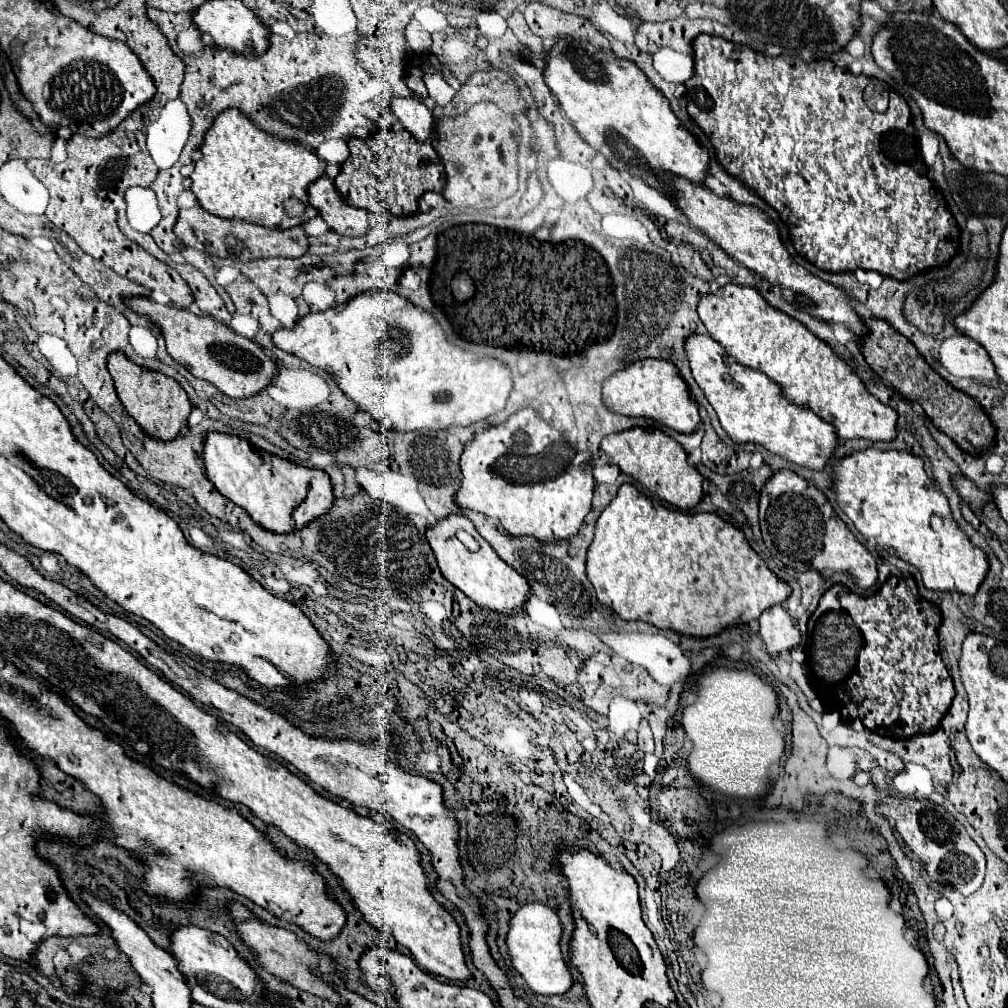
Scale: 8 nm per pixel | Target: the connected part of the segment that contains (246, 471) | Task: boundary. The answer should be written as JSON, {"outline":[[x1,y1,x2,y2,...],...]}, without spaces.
{"outline":[[210,432,206,436,204,466,208,480,216,490,248,512,260,528,272,534,290,534,290,526,294,530,302,530,334,508,334,490,324,472,302,468,266,452,258,452,246,440,230,434]]}

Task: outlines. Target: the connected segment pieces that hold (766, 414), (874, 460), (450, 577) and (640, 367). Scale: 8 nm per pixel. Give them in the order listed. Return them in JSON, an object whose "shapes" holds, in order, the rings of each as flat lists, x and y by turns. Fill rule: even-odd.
{"shapes":[[[688,336,686,354,692,378,716,410,720,426,736,444,760,444,768,452,812,470,822,470,826,466,838,440,834,426,826,424,812,410,788,402,772,380,768,380,762,372,744,368,734,358,726,357,724,348,710,336]],[[866,448,860,452,852,452,840,460,832,458,832,490,836,494,836,502,840,510,854,522,860,534,882,546,890,556,896,556,922,574,922,582,926,588,942,590,942,592,960,592,960,594,974,594,982,584,988,572,988,560,982,550,970,544,968,536,958,528,950,514,950,506,946,496,936,490,934,482,922,468,922,460,914,454,900,452,900,450,874,450]],[[452,514,452,516,440,520,426,534,428,534,426,538,436,554,436,560,438,560,438,566,440,566,440,572,444,574,444,578,448,582,452,582,458,590,462,590,472,602,476,602,482,608,494,610,498,614,504,614,504,616,512,616,514,612,524,612,524,604,532,592,528,580,496,556,496,552,490,548,490,544,486,544,486,540,482,540,478,536,478,532,474,530,474,526,470,524,470,520,466,516],[458,530,472,534,472,538,478,542,478,550,466,548,456,536]],[[654,358,638,360,630,364,626,370,612,374,602,386,602,400,604,406,614,414,630,418,650,418,682,434,696,432,700,424,698,406,694,400,690,400,686,382,678,376,674,364,666,360,654,360]]]}

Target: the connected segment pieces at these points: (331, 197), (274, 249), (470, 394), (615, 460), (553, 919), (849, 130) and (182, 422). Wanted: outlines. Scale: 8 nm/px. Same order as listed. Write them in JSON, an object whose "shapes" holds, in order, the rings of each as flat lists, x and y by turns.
{"shapes":[[[320,176,308,186,308,202,320,212,326,224,344,236,364,236,370,228,370,212,360,208,350,208,334,186,334,180]],[[194,206,190,210,180,210,180,216,174,226,174,234,186,244,196,250,202,250,210,256,218,258,232,258,242,262,252,262,260,258,300,258,308,250,308,238,302,230,290,228,290,230,270,230,260,228,258,224,246,224,240,220,222,220,218,216,210,216,208,212,202,212,202,208]],[[372,290,350,298,342,306,318,314,308,312,294,328,276,330,272,340,276,348,306,360,310,366,332,374,336,372,336,384,348,400,358,404,362,412,370,414,384,428,402,434,414,430,446,430,450,426,470,426,486,420,504,410,512,392,512,374,500,360,478,356,450,344,434,316,422,312,422,308,416,308,396,292]],[[632,428,632,430,616,432,602,440,602,450,610,458,610,464,616,464,622,474,634,478,650,494,658,496,662,502,674,508,690,510,702,500,704,494,702,474,698,474,698,470,688,464,684,448,678,442,674,442,670,436,666,436,662,430]],[[530,902,522,906,510,918,506,948,512,960,512,968,526,980,526,984,534,994,544,994,544,996,564,994,572,984,572,976,560,954,560,936,562,936,562,926,558,916,540,902]],[[700,34,694,40,692,48,694,48,694,78,688,82,690,88,686,94,686,100,688,100,686,110,688,110,690,118,712,140,718,164,730,176,734,176,738,182,746,184,754,194,758,194,766,204,770,204,780,214,782,222,788,226,790,240,792,240,794,248,804,258,808,258,808,262,812,262,816,268,826,270,826,272,846,272,846,270,852,272,852,270,862,268,862,270,874,270,882,276,890,276,896,280,906,280,926,268,946,264,956,254,960,230,958,230,952,214,948,212,944,198,932,188,930,180,926,178,926,166,920,156,920,144,918,144,914,128,912,128,912,136,910,136,910,108,900,94,892,92,888,110,882,114,876,114,862,100,862,92,864,92,866,84,870,82,870,78,854,76,848,68,840,68,840,66,832,64,830,60,802,62,802,60,794,60,790,56,768,58,760,52,754,52,748,46,734,44,724,38,708,36,708,34]],[[110,354,108,356,108,370,114,378,116,392,126,408,126,412,136,420,136,424,154,440,172,442,182,436,182,430,188,426,188,416,192,410,192,402,188,394,178,386,176,380,144,370,132,364,124,354]]]}

